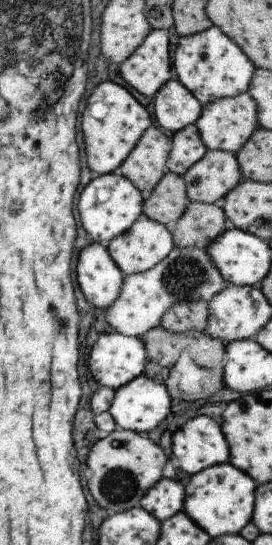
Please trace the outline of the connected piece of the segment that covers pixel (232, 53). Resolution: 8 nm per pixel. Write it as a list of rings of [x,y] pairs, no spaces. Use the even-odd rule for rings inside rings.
[[[214,25],[198,33],[179,36],[171,67],[176,79],[202,105],[246,92],[254,71],[246,55]]]

